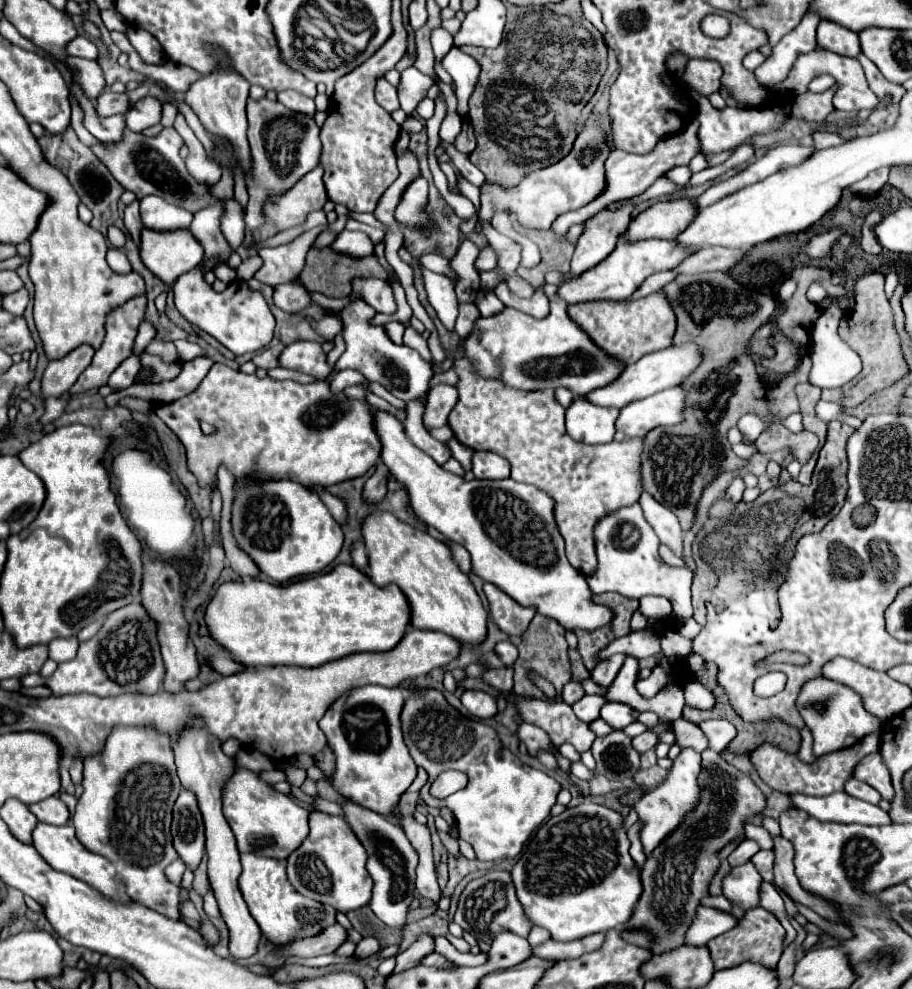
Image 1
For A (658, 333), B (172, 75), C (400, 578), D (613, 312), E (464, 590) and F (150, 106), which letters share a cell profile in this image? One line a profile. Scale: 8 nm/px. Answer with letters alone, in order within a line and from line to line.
A D
B
C E
F

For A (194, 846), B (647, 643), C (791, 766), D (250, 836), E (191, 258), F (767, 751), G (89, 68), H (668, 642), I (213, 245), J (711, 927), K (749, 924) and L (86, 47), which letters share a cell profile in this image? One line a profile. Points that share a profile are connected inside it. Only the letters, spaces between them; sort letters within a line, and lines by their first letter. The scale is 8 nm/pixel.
A
B
C F
D
E
G
H
I
J
K
L

